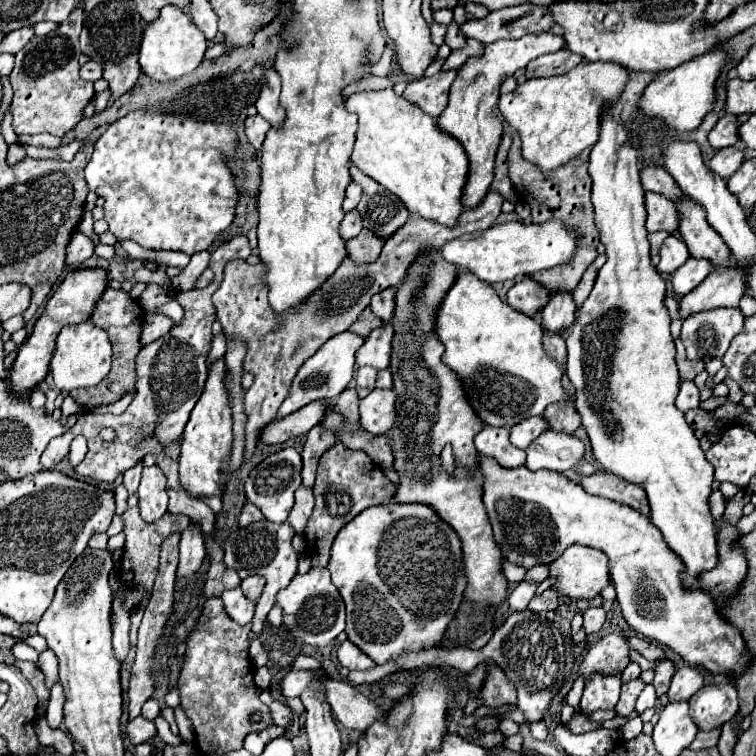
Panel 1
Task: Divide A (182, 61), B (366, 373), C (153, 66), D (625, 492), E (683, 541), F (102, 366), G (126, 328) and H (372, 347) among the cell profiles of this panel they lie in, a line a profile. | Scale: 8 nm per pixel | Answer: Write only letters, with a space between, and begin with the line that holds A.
A C
B
D
E
F
G
H

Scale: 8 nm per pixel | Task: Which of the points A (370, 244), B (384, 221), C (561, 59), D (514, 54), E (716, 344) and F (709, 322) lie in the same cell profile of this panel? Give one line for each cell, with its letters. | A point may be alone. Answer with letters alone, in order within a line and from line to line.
A
B
C
D
E F

